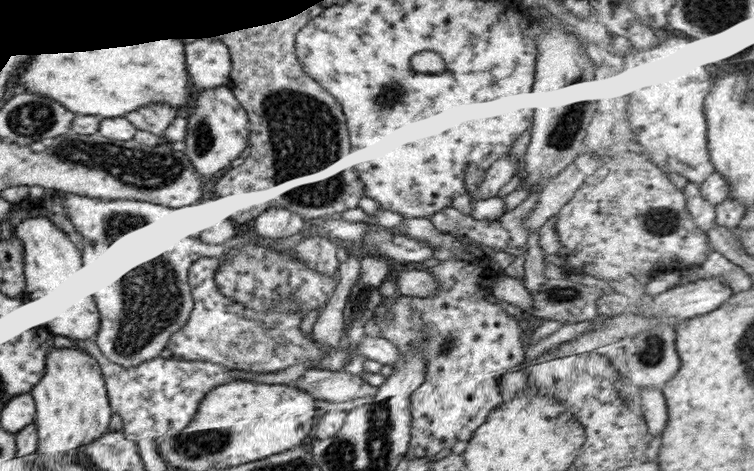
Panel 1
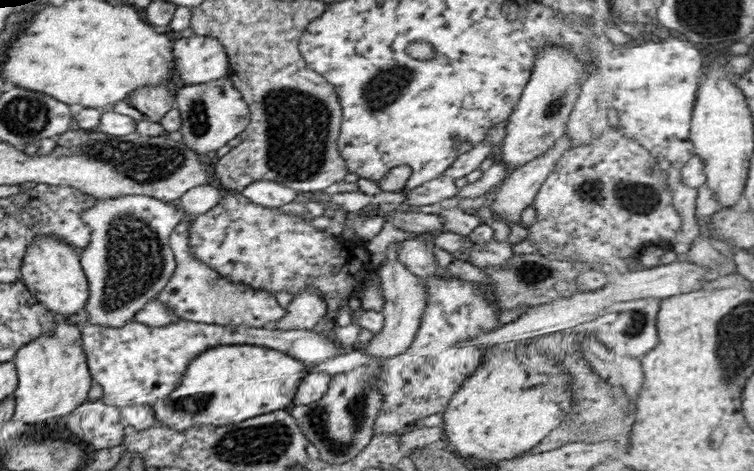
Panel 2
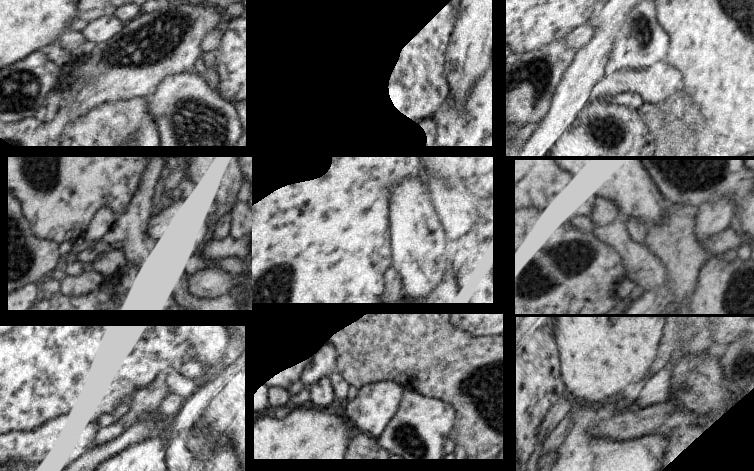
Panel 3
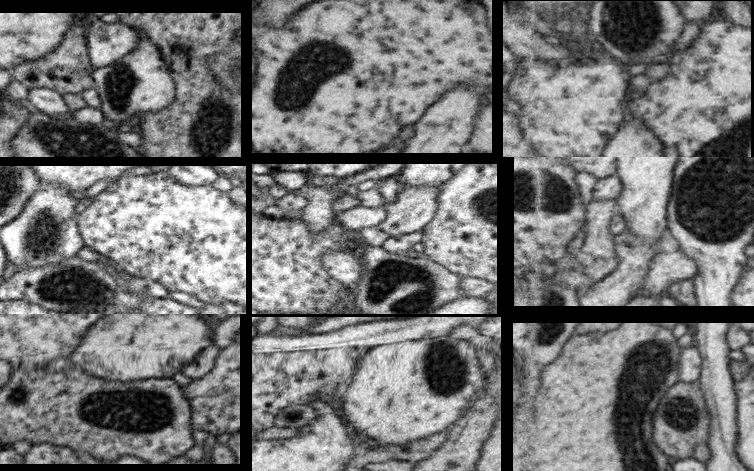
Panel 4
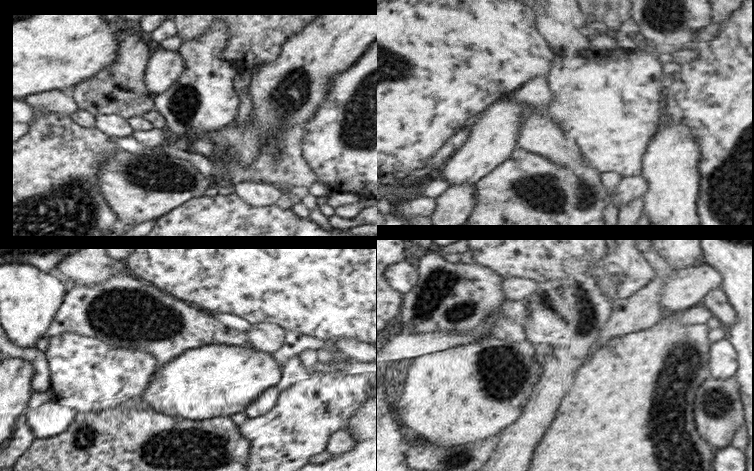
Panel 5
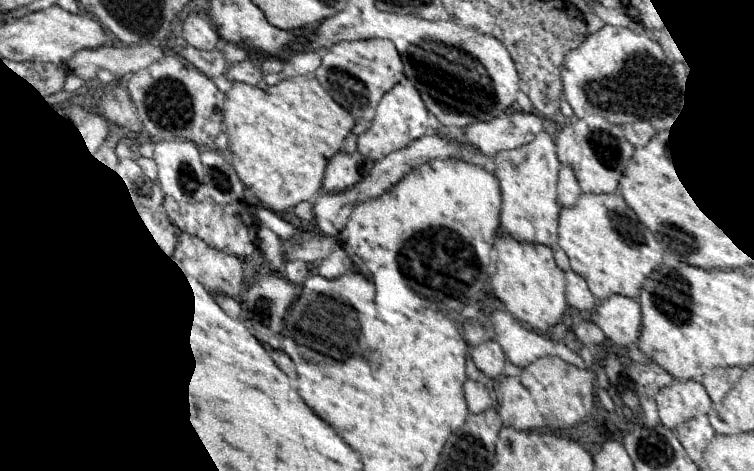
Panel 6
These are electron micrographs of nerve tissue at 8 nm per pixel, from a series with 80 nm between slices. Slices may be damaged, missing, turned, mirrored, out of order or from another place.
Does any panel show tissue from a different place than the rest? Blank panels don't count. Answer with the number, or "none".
6

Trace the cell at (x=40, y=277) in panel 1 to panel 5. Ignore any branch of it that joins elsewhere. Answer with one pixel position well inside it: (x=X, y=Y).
(x=27, y=298)

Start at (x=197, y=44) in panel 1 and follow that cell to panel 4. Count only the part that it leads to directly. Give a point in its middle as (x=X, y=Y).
(x=106, y=43)

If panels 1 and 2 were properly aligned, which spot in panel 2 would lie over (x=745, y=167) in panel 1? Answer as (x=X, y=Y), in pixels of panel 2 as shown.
(x=732, y=143)

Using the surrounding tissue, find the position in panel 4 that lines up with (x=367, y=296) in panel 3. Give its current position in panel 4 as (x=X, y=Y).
(x=375, y=129)

